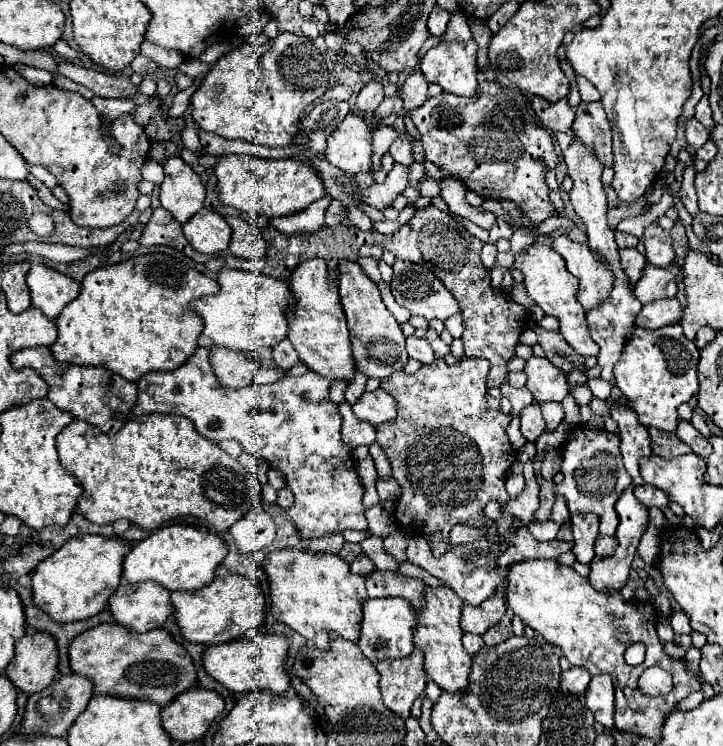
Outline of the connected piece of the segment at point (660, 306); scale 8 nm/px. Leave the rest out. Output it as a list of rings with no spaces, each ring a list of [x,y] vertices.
[[[663,299],[661,303],[643,305],[635,323],[643,329],[661,329],[665,325],[679,323],[683,317],[683,307],[677,299]]]

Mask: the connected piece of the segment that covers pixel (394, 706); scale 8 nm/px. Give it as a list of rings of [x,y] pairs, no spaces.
[[[415,647],[413,655],[403,659],[379,661],[377,671],[381,675],[379,687],[385,707],[407,719],[413,701],[425,691],[427,685],[421,651]]]

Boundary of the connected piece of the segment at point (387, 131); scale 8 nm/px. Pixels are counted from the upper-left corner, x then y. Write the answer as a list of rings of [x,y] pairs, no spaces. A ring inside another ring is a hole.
[[[381,127],[379,131],[373,133],[373,139],[375,139],[375,153],[373,153],[373,171],[379,169],[379,159],[381,155],[385,155],[389,151],[389,145],[393,143],[393,139],[397,137],[397,131],[393,127]]]

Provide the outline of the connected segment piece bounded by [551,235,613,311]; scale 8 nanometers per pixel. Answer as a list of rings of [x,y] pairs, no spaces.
[[[567,235],[551,237],[551,247],[565,259],[571,275],[579,277],[579,303],[587,311],[601,305],[611,291],[613,271],[587,243],[575,243]]]

